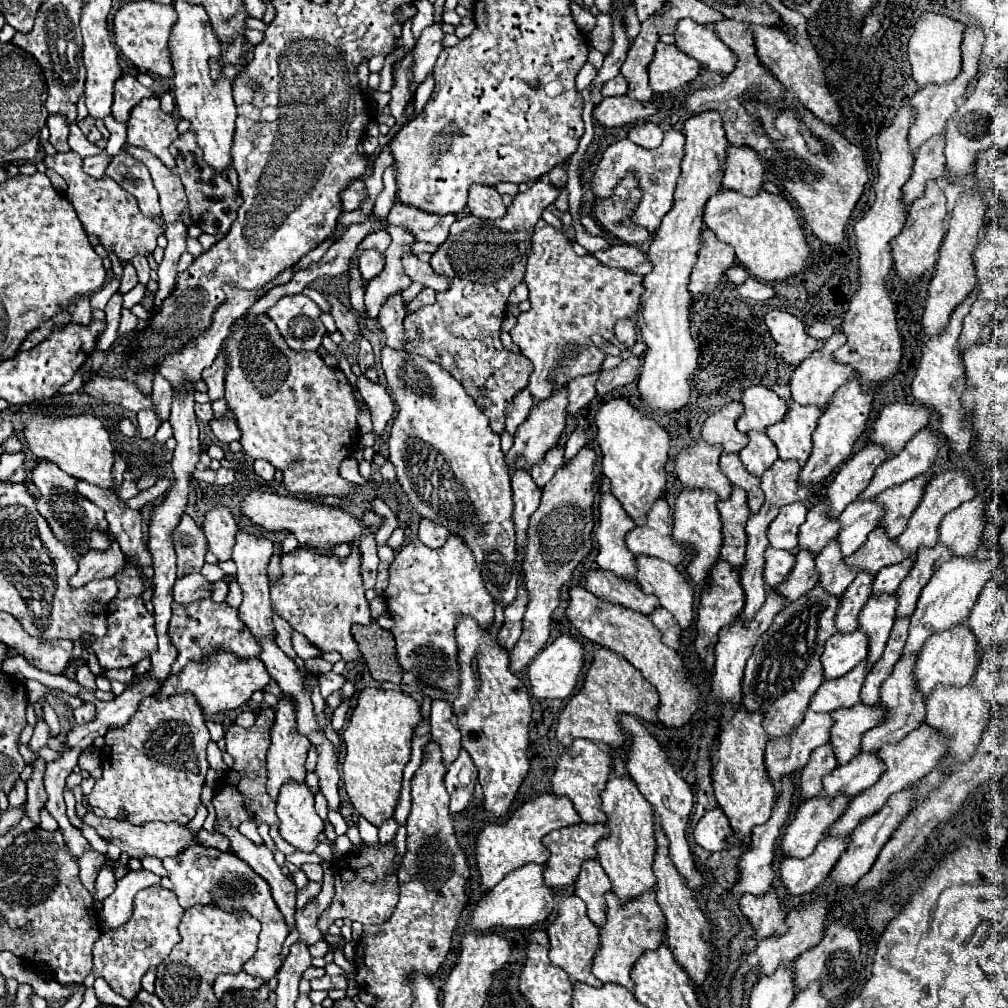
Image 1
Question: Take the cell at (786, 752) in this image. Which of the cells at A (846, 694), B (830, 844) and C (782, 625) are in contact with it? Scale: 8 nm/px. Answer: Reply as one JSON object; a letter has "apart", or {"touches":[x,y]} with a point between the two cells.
{"A":{"touches":[819,711]},"B":"apart","C":{"touches":[793,730]}}

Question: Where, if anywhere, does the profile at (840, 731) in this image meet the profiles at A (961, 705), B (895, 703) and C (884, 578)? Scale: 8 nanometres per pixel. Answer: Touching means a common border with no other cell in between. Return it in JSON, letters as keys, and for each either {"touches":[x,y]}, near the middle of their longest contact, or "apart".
{"A":"apart","B":{"touches":[874,725]},"C":"apart"}

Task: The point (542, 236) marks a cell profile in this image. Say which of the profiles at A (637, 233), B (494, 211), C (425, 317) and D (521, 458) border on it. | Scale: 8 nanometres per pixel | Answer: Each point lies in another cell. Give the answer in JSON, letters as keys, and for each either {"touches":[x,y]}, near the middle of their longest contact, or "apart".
{"A":{"touches":[627,243]},"B":"apart","C":{"touches":[530,248]},"D":{"touches":[550,395]}}

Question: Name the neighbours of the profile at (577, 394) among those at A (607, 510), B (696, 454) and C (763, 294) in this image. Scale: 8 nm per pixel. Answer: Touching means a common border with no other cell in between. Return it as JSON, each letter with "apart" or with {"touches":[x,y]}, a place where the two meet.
{"A":"apart","B":"apart","C":"apart"}

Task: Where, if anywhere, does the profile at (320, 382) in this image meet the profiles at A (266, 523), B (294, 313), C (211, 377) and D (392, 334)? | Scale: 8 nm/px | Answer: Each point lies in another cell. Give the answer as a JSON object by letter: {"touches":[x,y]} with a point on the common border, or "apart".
{"A":{"touches":[297,496]},"B":{"touches":[284,337]},"C":{"touches":[224,371]},"D":"apart"}

